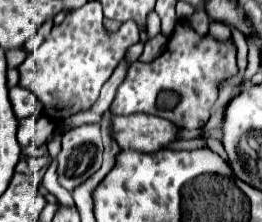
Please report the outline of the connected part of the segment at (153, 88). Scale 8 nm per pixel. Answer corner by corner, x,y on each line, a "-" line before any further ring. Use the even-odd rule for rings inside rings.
180,19
166,43
162,55
158,55
150,63
134,61
124,83
118,87
116,99
110,105
114,115
132,115
132,113
150,113
164,119
174,121
182,129
200,129
208,123
212,105
218,99
220,83
234,77
238,73
236,61
236,45
232,39
220,41
210,33
200,35
192,29
186,19
-
162,91
176,91
180,95
180,103
170,111
158,111
156,101

